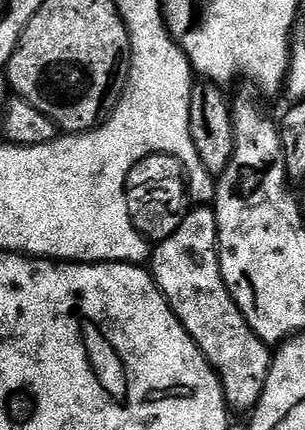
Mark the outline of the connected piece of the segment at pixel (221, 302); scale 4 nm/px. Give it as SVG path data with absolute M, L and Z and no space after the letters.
M192 207L180 226L177 227L176 232L154 245L149 257L149 271L155 277L155 283L162 290L164 298L171 303L171 309L177 314L177 318L185 326L193 342L197 342L201 354L207 356L208 362L219 376L228 409L232 413L250 413L259 404L261 394L265 390L265 382L271 373L273 352L264 340L257 338L249 322L245 322L237 302L231 297L225 286L225 278L221 274L221 262L219 261L219 231L214 207Z

